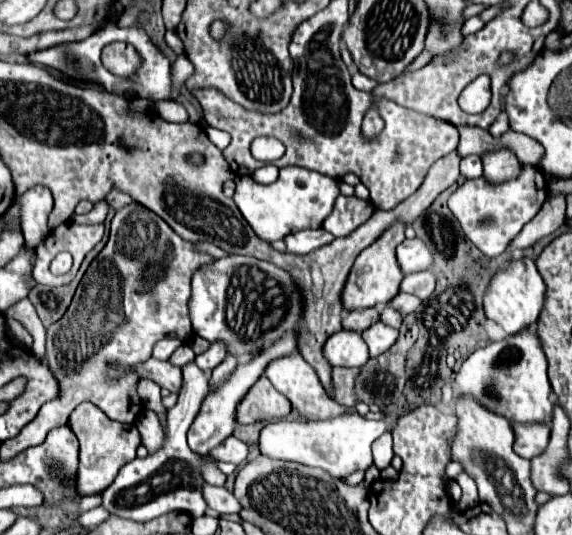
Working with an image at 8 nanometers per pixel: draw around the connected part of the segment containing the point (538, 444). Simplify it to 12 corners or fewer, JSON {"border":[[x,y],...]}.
{"border":[[519,424],[515,452],[527,460],[549,444],[549,426]]}

